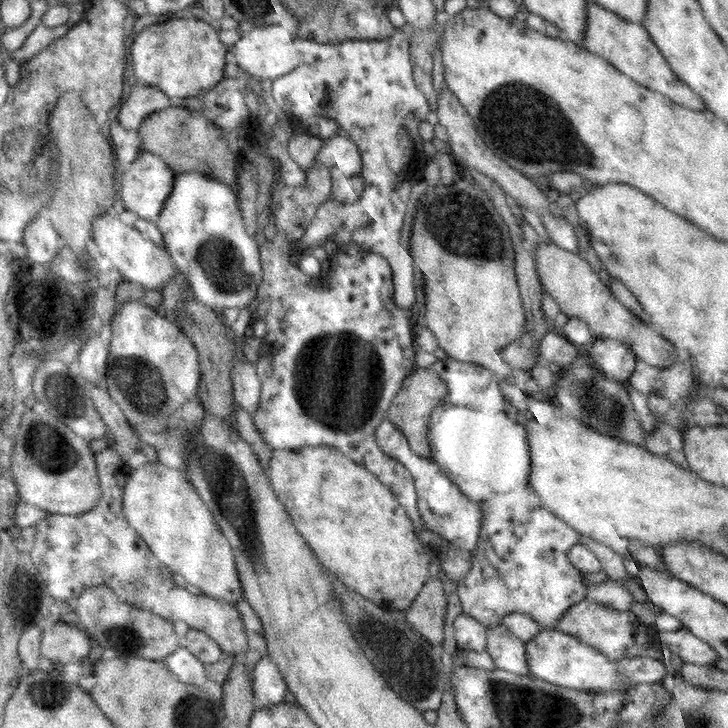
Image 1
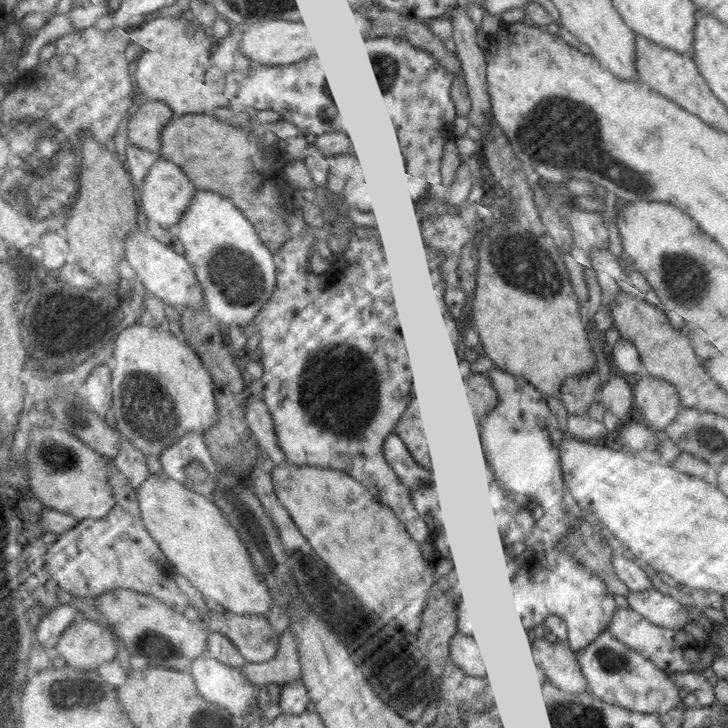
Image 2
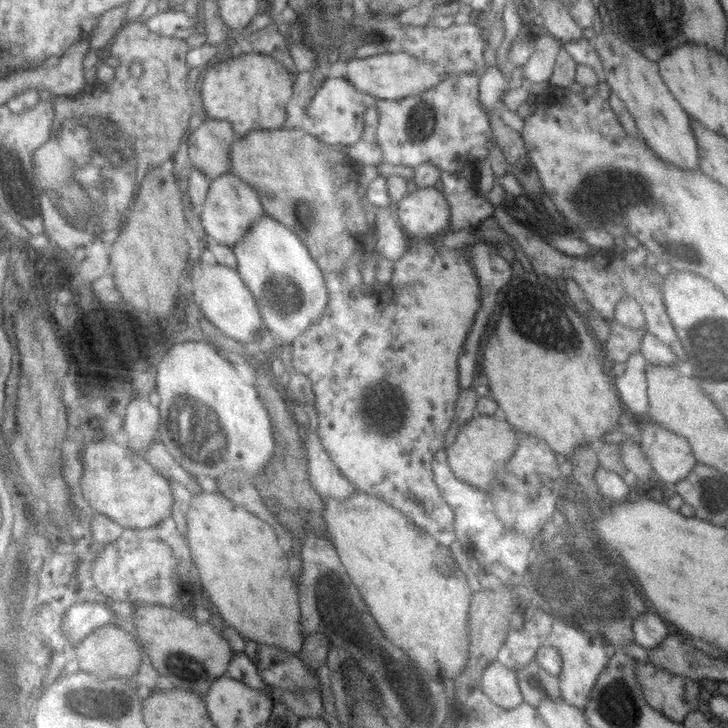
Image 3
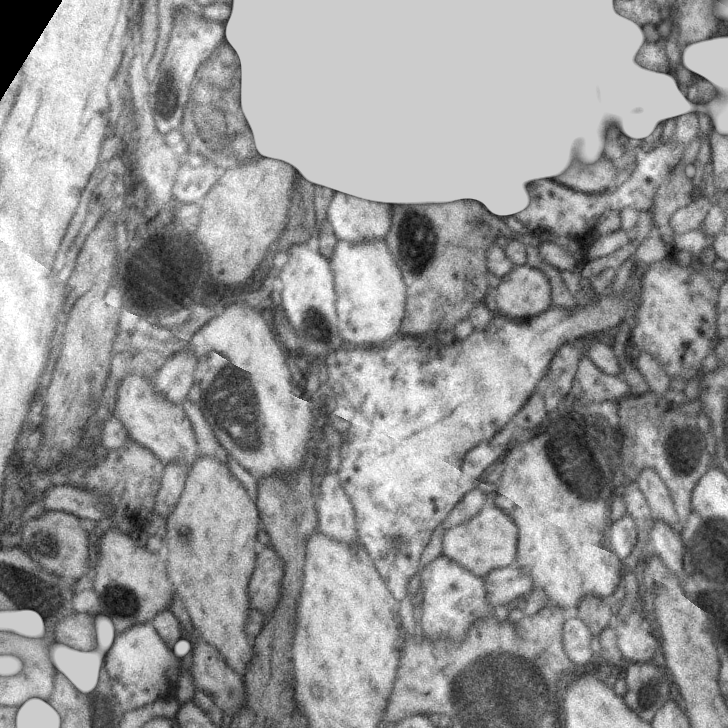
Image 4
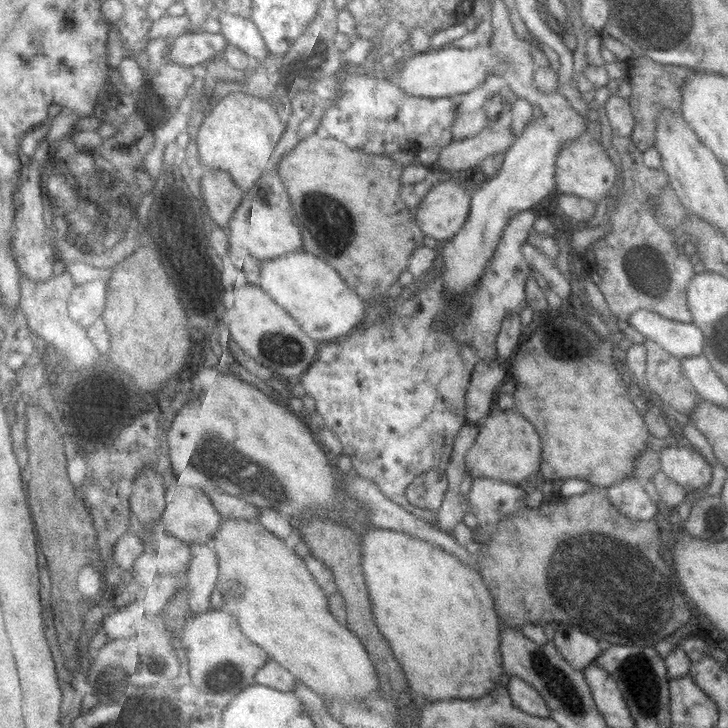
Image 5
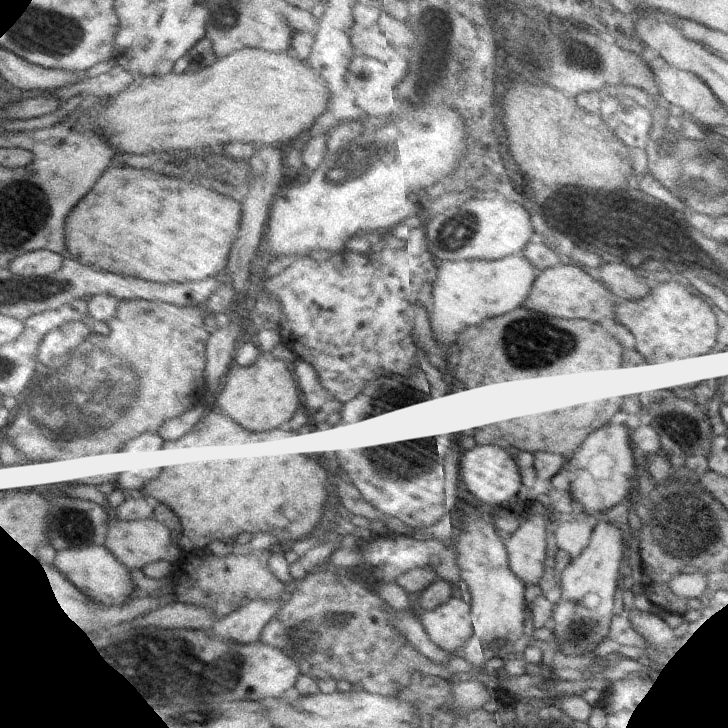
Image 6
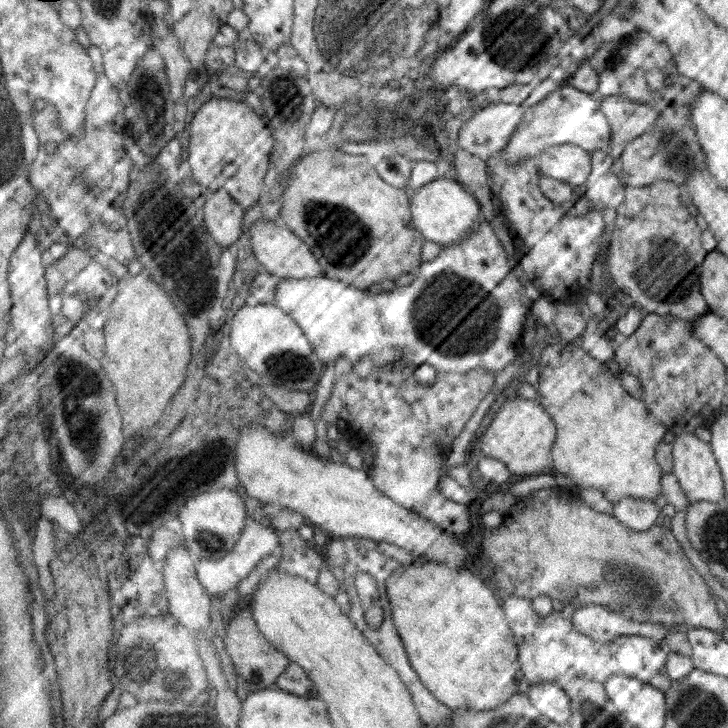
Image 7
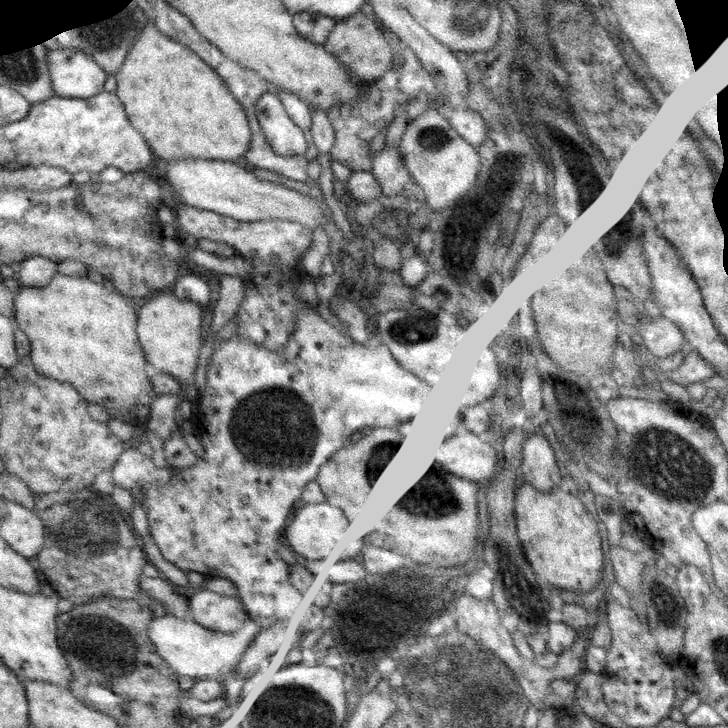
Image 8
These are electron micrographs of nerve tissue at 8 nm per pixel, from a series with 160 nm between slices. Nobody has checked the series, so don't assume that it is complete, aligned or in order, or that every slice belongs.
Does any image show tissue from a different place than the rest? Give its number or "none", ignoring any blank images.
none

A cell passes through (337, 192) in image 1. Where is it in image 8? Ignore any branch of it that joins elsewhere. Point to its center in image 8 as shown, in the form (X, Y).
(320, 532)

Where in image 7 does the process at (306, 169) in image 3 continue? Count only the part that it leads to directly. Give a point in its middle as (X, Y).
(362, 230)

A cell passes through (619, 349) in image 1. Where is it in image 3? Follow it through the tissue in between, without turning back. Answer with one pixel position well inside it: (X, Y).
(670, 456)

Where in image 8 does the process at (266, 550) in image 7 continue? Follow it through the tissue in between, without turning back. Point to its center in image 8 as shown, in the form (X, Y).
(388, 169)

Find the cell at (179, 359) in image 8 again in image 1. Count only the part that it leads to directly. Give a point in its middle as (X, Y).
(409, 409)

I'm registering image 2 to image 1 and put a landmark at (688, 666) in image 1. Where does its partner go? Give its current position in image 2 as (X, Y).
(721, 700)

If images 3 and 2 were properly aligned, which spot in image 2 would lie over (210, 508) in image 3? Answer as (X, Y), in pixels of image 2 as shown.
(181, 497)

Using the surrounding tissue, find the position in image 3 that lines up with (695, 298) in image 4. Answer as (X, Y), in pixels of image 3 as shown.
(591, 137)

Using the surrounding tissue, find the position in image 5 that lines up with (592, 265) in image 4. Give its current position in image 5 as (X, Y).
(477, 154)

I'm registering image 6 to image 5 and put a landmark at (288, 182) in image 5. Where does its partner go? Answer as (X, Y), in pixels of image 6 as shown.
(605, 324)

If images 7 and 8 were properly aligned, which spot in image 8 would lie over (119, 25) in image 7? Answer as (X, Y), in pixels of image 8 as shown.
(717, 650)

